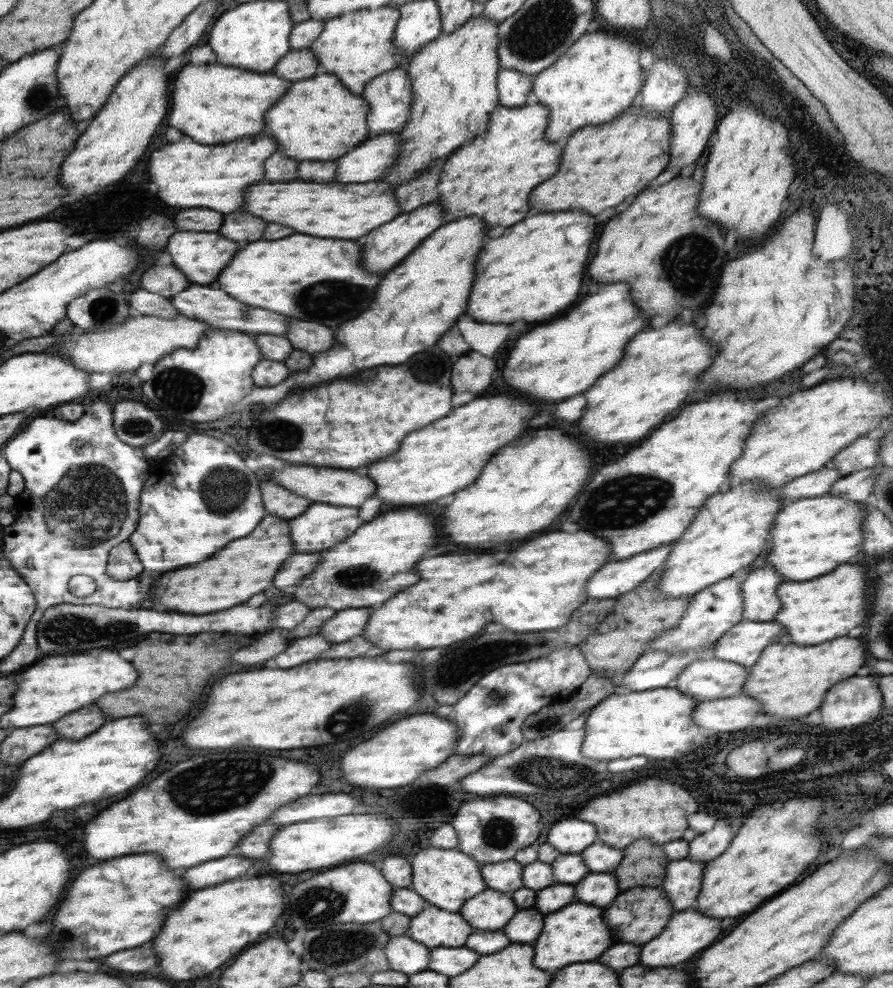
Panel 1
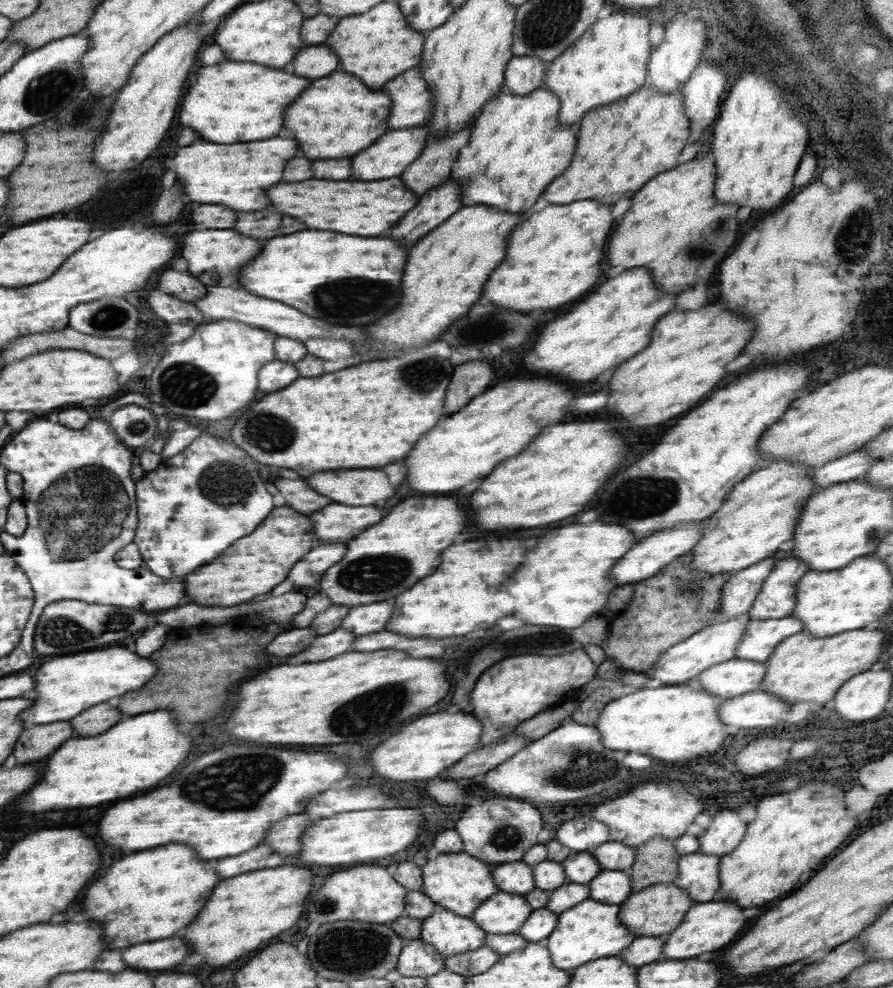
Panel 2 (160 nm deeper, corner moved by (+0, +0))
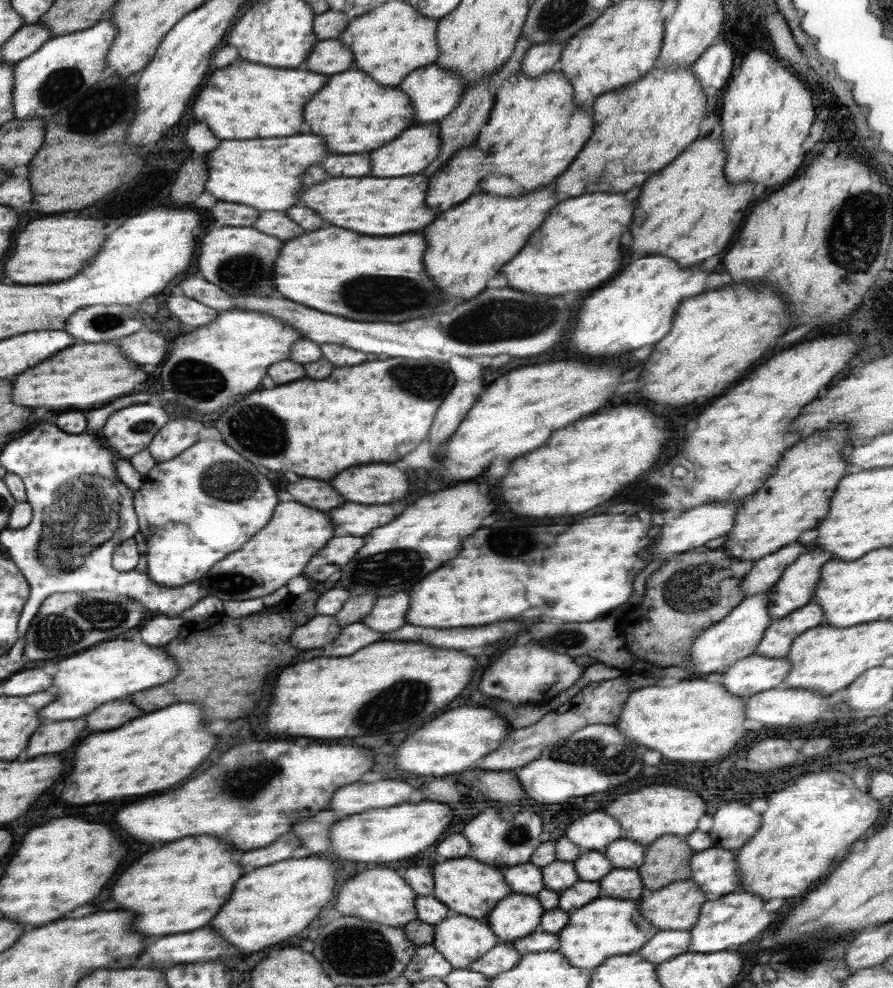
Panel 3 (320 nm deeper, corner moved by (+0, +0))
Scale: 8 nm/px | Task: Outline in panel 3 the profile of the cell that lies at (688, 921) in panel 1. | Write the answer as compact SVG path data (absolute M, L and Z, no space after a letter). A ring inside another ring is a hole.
M740 892L740 894L728 894L718 897L718 900L708 900L702 906L700 918L696 926L691 928L691 941L688 951L693 953L722 952L722 950L736 950L740 944L746 944L760 936L760 932L768 930L768 926L776 920L776 912L764 910L766 900L752 894L752 892Z

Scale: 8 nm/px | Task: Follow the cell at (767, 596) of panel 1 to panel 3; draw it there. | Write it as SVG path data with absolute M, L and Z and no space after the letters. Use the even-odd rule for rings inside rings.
M811 547L788 565L778 582L767 591L771 620L784 618L813 600L821 566L832 558L832 553Z

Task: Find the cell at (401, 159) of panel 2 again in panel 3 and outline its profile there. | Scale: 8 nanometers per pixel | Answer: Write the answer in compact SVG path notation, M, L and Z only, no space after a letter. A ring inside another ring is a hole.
M439 123L408 128L392 144L372 152L372 176L408 176L424 172L440 154Z

